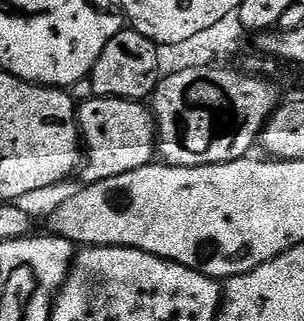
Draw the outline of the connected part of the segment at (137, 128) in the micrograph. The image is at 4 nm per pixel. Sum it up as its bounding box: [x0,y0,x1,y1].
[77,98,157,184]

